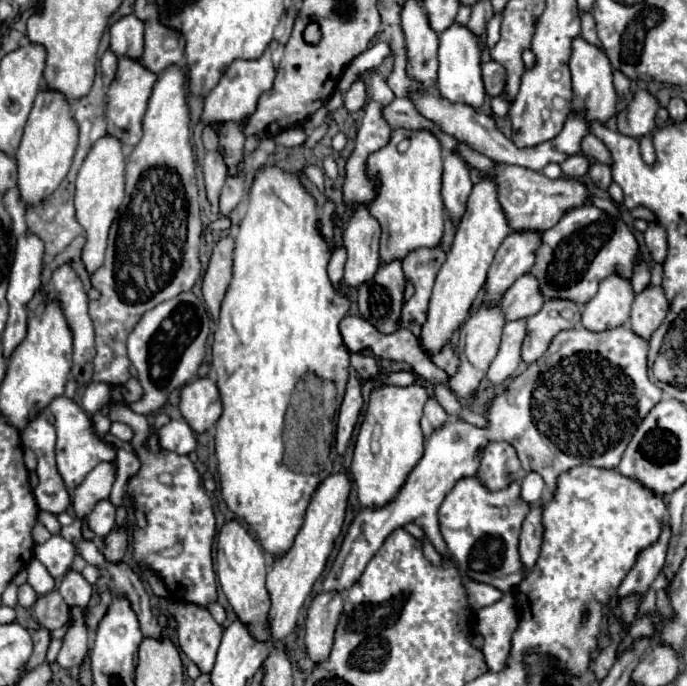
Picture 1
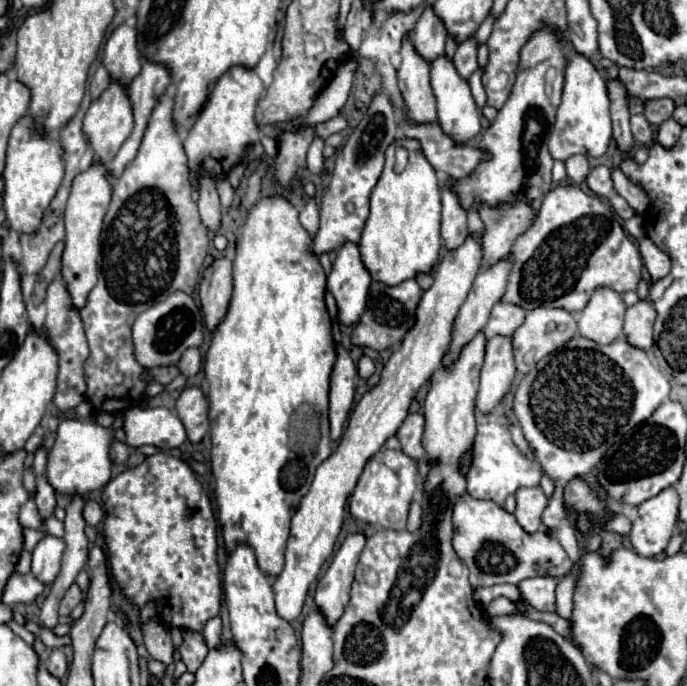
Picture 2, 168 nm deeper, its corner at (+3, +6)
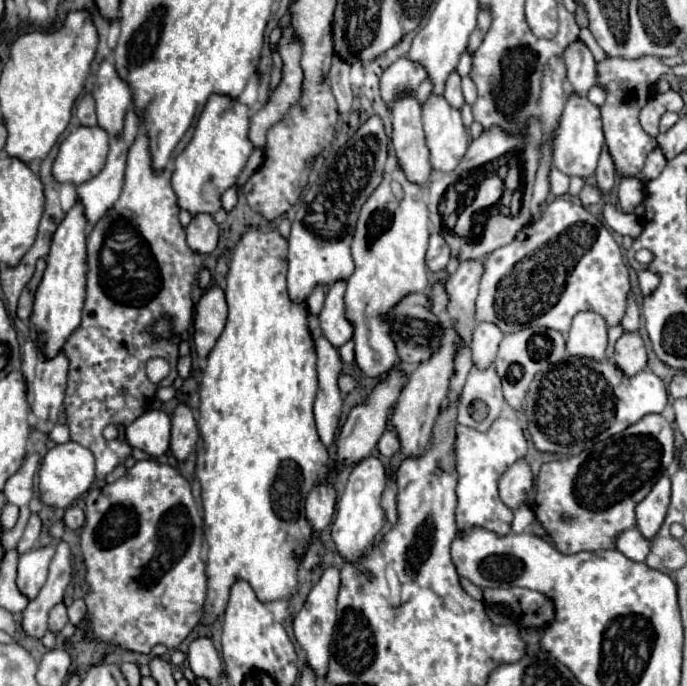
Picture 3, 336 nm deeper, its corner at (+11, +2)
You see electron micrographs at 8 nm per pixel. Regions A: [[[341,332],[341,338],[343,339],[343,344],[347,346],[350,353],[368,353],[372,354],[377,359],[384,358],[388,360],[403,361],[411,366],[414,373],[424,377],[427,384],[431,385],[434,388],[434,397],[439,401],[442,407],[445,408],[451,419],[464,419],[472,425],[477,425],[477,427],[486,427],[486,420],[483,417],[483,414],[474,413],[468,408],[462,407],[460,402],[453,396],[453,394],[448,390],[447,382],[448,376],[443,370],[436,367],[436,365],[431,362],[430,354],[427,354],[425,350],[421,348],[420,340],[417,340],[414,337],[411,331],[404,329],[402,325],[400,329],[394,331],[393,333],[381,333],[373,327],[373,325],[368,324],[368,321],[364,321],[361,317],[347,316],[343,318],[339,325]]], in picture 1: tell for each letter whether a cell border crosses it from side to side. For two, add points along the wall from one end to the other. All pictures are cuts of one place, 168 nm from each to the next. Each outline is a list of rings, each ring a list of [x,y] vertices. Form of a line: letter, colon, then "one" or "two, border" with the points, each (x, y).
A: one

